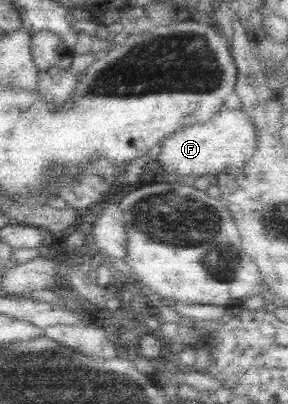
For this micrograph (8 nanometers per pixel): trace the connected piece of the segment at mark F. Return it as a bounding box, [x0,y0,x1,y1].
[152,110,256,177]

